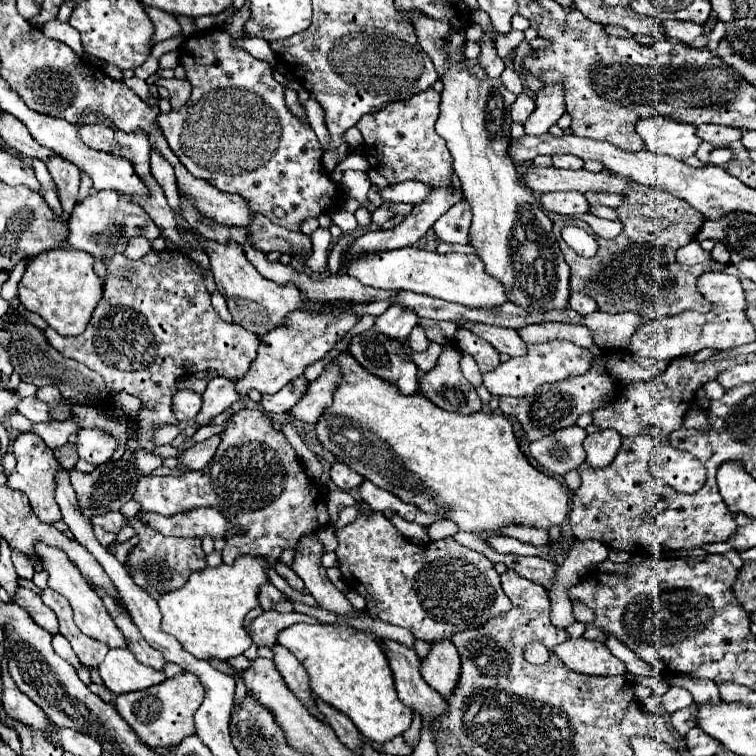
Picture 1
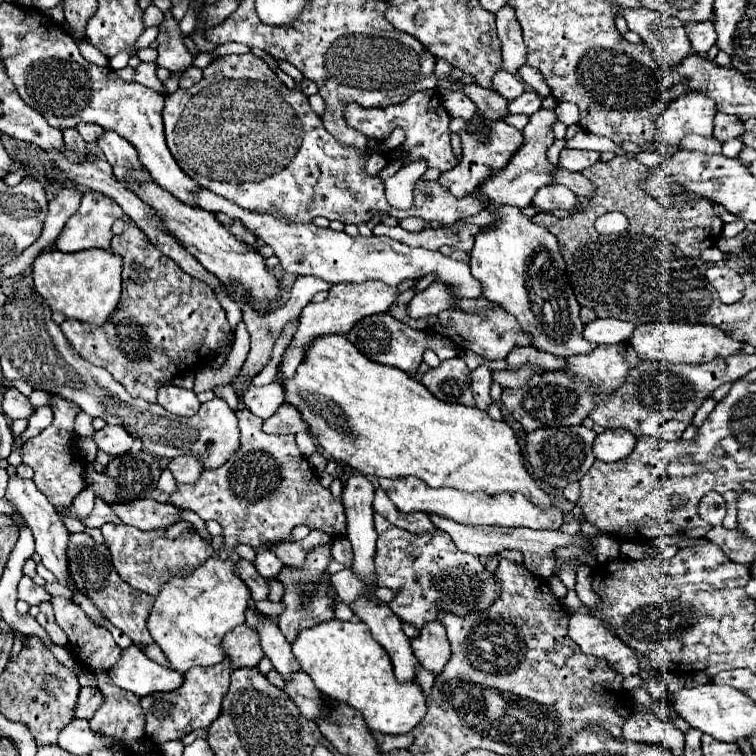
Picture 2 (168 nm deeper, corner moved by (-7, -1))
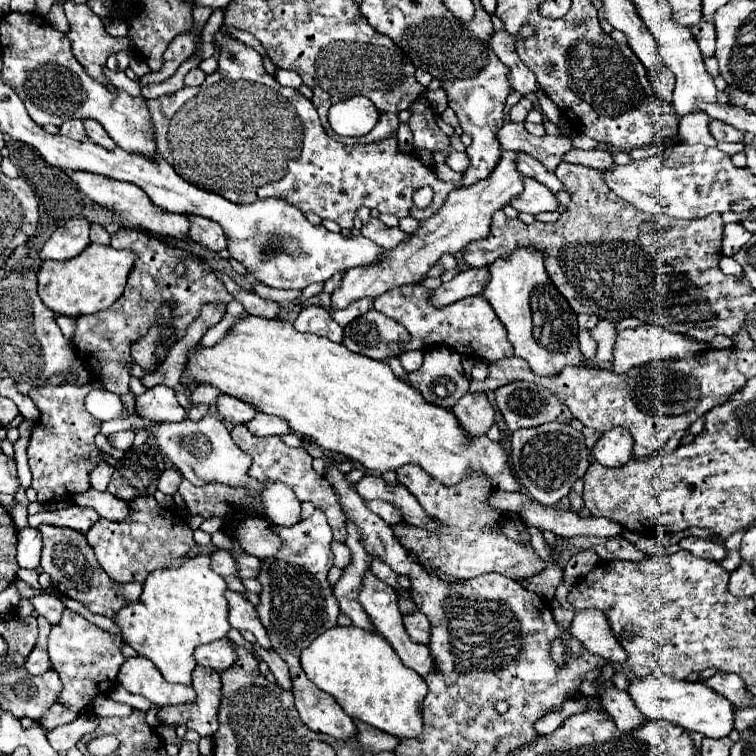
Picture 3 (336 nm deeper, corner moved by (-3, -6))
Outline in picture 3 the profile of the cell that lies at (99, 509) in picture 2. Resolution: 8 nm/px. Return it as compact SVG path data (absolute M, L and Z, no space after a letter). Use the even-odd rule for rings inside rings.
M69 506L63 510L53 510L53 512L39 512L29 516L29 526L37 528L39 524L47 522L53 526L67 526L73 528L81 534L87 534L87 530L99 520L99 514L91 508L83 508L83 506Z

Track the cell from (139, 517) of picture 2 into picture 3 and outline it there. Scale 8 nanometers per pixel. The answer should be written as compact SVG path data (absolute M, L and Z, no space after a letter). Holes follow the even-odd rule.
M89 488L83 494L75 494L73 502L79 504L79 506L93 508L101 518L107 518L107 520L117 520L119 522L119 520L125 520L129 516L127 502L115 498L109 492L97 492L95 488Z

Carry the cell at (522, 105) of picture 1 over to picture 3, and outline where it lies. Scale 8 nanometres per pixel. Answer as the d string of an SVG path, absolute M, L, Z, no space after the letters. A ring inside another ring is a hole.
M521 98L513 108L511 108L511 116L509 120L511 122L525 122L525 116L533 110L533 104L529 98Z

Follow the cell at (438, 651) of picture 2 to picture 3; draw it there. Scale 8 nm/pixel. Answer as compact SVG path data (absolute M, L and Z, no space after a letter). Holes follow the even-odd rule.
M417 610L413 614L405 614L403 616L403 624L405 630L409 632L409 636L419 642L419 644L429 644L429 636L431 636L431 624L429 620Z

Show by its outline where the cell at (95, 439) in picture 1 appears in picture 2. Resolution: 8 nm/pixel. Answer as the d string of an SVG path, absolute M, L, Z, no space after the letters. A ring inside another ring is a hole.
M103 427L101 431L95 431L93 441L97 443L97 447L113 457L119 457L123 453L127 453L133 445L133 437L127 435L127 431L123 427Z

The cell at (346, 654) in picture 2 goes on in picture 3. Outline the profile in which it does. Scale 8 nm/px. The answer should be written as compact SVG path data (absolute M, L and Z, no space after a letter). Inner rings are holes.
M335 626L301 652L301 666L307 678L319 690L331 694L351 718L397 738L415 738L421 734L421 704L427 684L419 674L403 666L389 642L377 632L357 626Z

